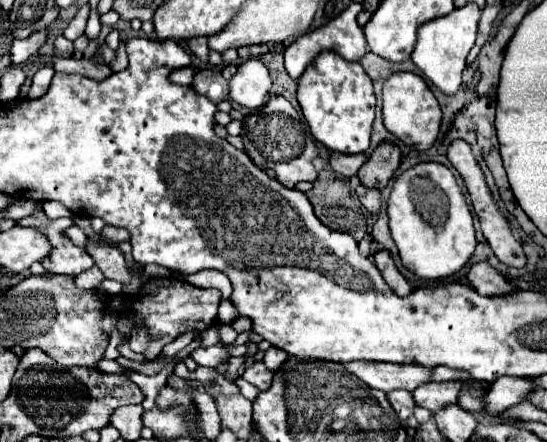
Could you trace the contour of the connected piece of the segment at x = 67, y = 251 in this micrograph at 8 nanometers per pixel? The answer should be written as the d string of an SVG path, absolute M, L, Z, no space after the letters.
M36 210L32 216L26 216L22 220L18 220L20 226L30 226L40 230L50 246L52 246L52 254L48 254L48 258L42 258L40 264L54 274L72 274L78 276L80 272L88 270L94 266L94 260L90 258L90 254L78 246L74 246L70 242L70 238L66 236L66 228L72 226L70 218L56 218L50 220L44 210Z

